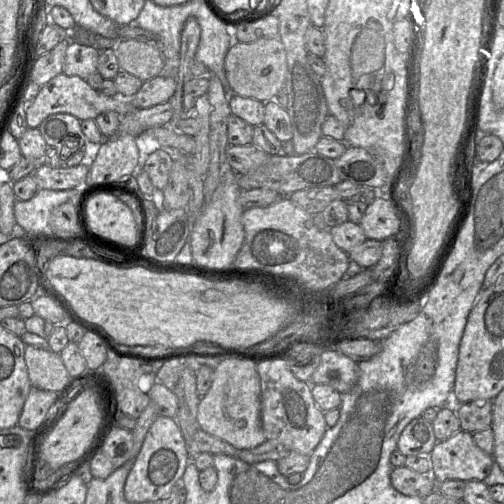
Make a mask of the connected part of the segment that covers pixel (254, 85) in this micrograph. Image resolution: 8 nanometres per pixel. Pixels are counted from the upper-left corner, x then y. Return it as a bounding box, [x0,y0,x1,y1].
[225,35,287,102]

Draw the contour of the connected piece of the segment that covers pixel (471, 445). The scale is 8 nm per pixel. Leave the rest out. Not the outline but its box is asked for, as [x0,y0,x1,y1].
[429,430,494,483]

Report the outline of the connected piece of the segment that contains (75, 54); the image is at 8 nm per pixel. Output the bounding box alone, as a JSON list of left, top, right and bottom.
[63,42,100,79]

